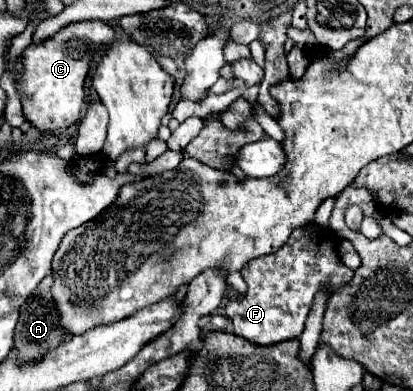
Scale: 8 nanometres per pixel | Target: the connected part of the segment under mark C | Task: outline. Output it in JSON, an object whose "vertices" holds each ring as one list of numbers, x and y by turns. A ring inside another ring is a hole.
{"vertices":[[82,20,68,24,58,30,50,40,30,44,22,52,22,78,18,84,18,92,22,96,22,112,24,120,28,120,40,132,48,130,66,130,76,124,84,94,84,80,90,68,92,52,96,46,106,46,116,36,114,28,100,20]]}

